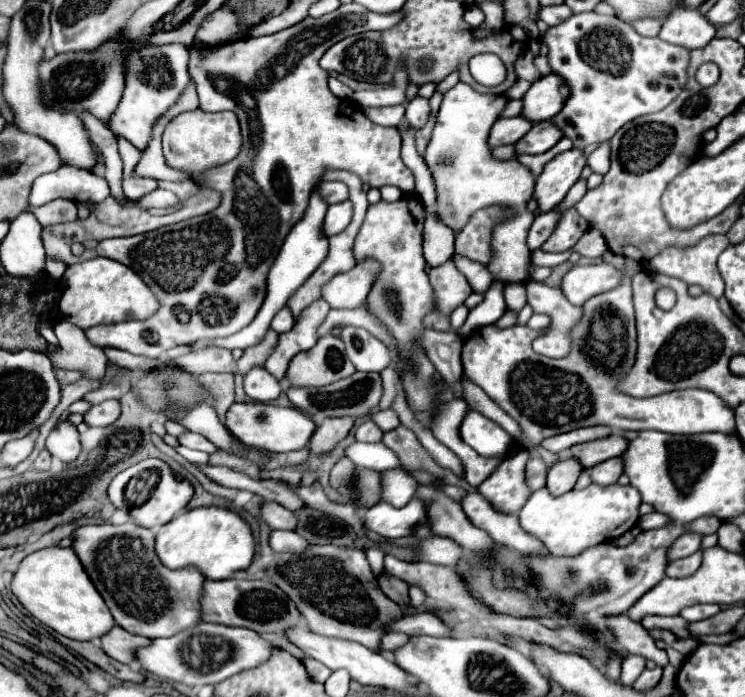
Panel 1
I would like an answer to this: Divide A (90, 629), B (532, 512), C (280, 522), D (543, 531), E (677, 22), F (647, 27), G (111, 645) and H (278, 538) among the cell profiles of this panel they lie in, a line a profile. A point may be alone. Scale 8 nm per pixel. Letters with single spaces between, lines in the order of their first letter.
A
B D
C
E
F
G
H

